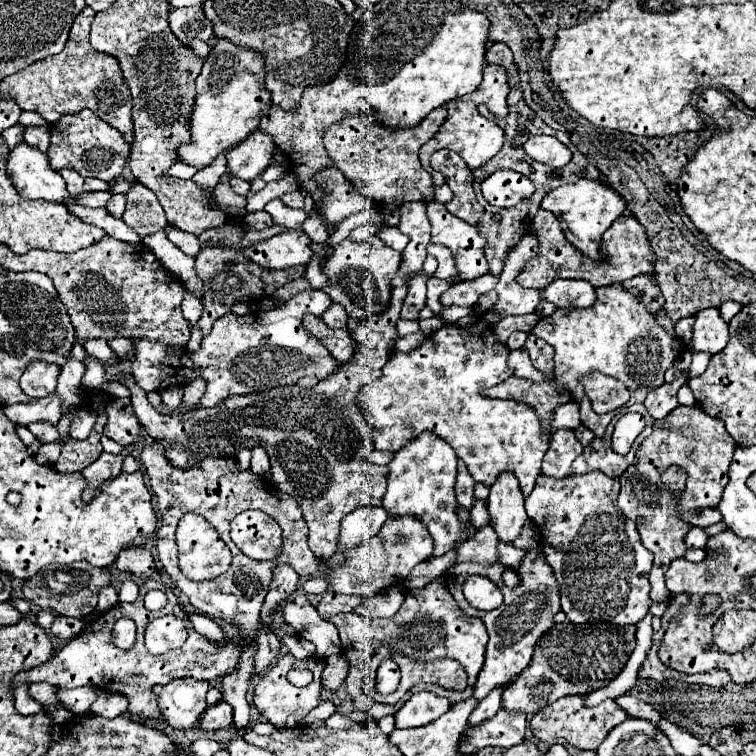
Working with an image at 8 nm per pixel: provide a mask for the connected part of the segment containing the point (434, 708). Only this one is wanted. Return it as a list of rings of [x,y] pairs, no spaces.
[[[422,691],[410,697],[400,711],[394,715],[396,729],[412,729],[412,727],[424,727],[432,721],[436,721],[440,715],[444,715],[450,709],[448,699],[438,697],[430,691]]]

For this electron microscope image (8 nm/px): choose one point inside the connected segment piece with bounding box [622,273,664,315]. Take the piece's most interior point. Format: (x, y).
(644, 287)

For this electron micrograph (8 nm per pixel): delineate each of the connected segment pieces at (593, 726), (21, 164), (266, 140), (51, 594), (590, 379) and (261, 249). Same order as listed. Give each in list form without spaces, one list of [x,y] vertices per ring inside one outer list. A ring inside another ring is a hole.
[[[568,695],[568,697],[554,701],[550,707],[544,707],[542,711],[538,711],[530,719],[528,727],[530,727],[532,735],[540,741],[564,739],[568,745],[572,745],[576,749],[596,751],[596,747],[606,739],[606,735],[626,719],[628,719],[628,715],[620,707],[614,707],[614,699],[606,699],[596,707],[584,707],[584,705],[578,705],[578,695]]]
[[[20,143],[10,151],[6,175],[26,199],[62,201],[68,195],[60,173],[50,167],[46,153],[26,143]]]
[[[254,131],[254,135],[248,135],[242,143],[238,143],[226,153],[228,169],[234,177],[252,181],[270,165],[274,151],[274,139],[268,133]]]
[[[76,561],[62,567],[44,567],[34,577],[26,579],[22,585],[24,597],[38,605],[44,611],[52,611],[56,615],[66,617],[86,617],[96,609],[98,591],[106,585],[110,585],[110,571],[106,567],[92,567],[86,561]]]
[[[592,371],[580,379],[586,383],[588,397],[592,399],[592,409],[602,415],[602,413],[612,413],[622,409],[628,403],[628,387],[608,375],[602,375],[600,371]]]
[[[284,231],[268,241],[244,249],[244,253],[258,265],[270,269],[288,269],[308,263],[312,257],[310,237],[304,231]]]

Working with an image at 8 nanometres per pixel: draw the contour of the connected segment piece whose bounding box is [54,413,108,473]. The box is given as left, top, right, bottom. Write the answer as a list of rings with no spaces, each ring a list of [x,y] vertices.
[[[100,413],[94,425],[94,431],[90,433],[88,439],[78,441],[78,439],[68,439],[62,447],[62,453],[58,457],[58,461],[54,463],[56,471],[62,473],[74,473],[74,471],[82,471],[84,467],[88,467],[90,463],[94,463],[100,453],[102,453],[102,445],[100,445],[100,437],[106,425],[106,413]]]

